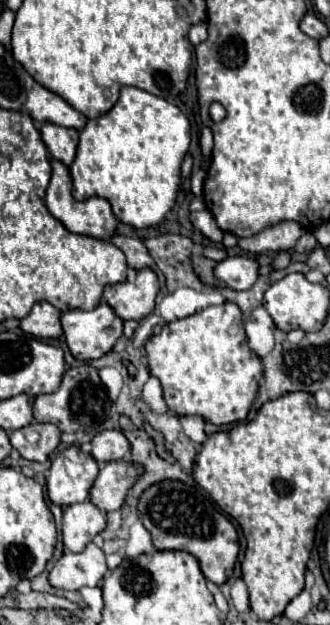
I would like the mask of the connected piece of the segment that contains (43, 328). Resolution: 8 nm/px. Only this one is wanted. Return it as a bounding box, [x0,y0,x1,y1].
[21,302,63,338]

